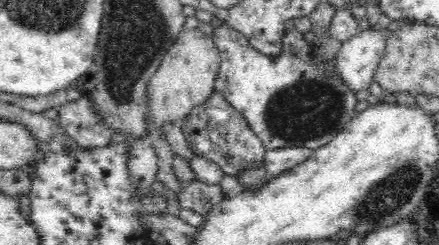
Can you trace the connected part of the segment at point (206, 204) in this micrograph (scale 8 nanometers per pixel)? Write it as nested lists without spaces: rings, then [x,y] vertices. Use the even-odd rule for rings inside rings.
[[[195,175],[191,180],[180,180],[175,198],[180,210],[192,210],[204,217],[227,197],[220,183],[207,184]]]

